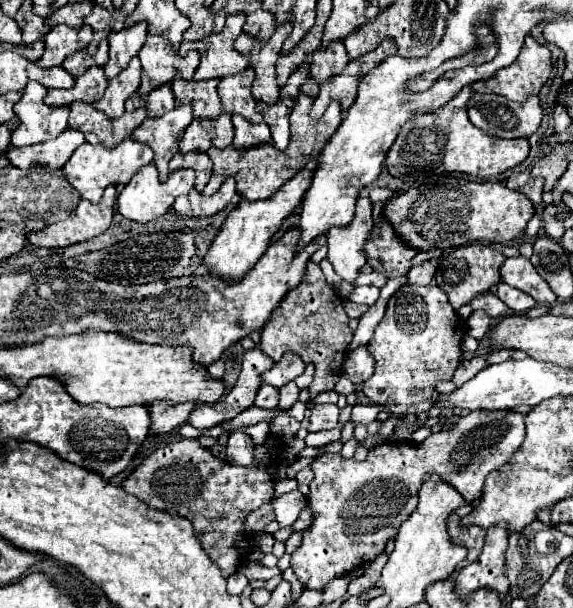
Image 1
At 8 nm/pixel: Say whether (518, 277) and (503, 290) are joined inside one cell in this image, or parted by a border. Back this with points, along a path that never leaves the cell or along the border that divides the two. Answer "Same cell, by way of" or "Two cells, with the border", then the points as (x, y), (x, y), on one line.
Two cells, with the border (501, 282), (524, 291), (524, 293), (528, 293), (537, 301), (538, 305)

